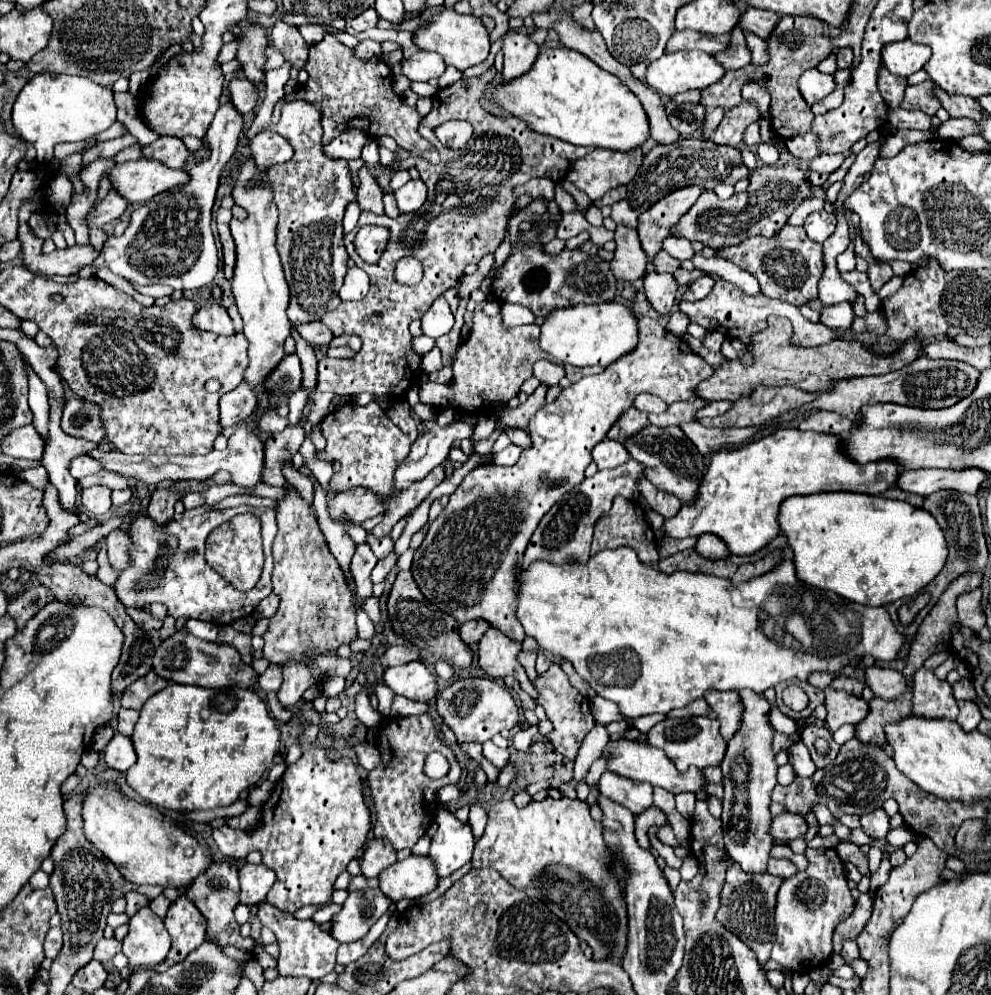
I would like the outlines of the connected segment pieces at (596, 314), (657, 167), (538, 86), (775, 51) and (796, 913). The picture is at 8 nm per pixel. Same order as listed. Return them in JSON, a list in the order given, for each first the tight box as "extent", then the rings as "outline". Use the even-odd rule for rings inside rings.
[{"extent":[540,302,638,366],"outline":[[[620,302],[578,304],[554,310],[546,316],[540,334],[540,348],[562,364],[572,366],[610,366],[638,346],[638,314]]]},{"extent":[612,138,750,228],"outline":[[[680,138],[674,142],[674,146],[654,146],[644,158],[634,180],[628,184],[628,196],[622,202],[612,204],[612,220],[616,224],[636,228],[638,216],[674,190],[694,184],[704,186],[706,190],[714,190],[718,182],[734,186],[742,178],[750,178],[750,170],[742,162],[742,152],[734,146],[720,146],[712,140],[694,138]]]},{"extent":[492,46,650,152],"outline":[[[566,46],[548,48],[542,52],[532,66],[528,74],[522,78],[516,78],[514,82],[500,84],[492,94],[492,102],[502,106],[512,116],[522,118],[528,122],[536,132],[550,134],[554,138],[562,138],[564,142],[576,144],[576,146],[592,146],[592,148],[606,148],[614,152],[630,152],[640,148],[650,138],[650,126],[648,116],[640,104],[640,100],[630,92],[622,80],[612,76],[610,72],[602,70],[598,64],[594,64],[584,54],[578,54],[576,50],[570,50]]]},{"extent":[702,14,834,140],"outline":[[[784,14],[780,16],[766,44],[768,44],[768,62],[748,64],[740,70],[726,72],[722,82],[716,82],[714,86],[702,90],[702,106],[710,106],[710,108],[738,106],[742,102],[740,96],[742,86],[746,82],[760,82],[772,96],[772,132],[782,136],[784,140],[798,134],[806,134],[812,130],[814,114],[798,90],[798,78],[806,68],[818,66],[834,50],[834,38],[830,36],[830,26],[818,18]]]},{"extent":[772,848,856,974],"outline":[[[808,848],[804,852],[810,860],[804,872],[782,882],[778,890],[778,902],[774,912],[776,942],[772,948],[772,960],[790,972],[804,974],[832,954],[832,936],[842,920],[852,916],[856,898],[848,888],[848,880],[842,868],[842,860],[834,848]]]}]

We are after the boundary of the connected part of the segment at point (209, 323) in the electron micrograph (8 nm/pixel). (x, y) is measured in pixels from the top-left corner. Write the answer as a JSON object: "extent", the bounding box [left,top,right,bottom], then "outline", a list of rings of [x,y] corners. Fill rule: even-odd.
{"extent":[194,302,234,336],"outline":[[[208,302],[204,304],[196,314],[194,314],[194,326],[214,332],[214,334],[222,334],[222,336],[230,336],[234,334],[234,324],[232,318],[228,316],[226,308],[216,304],[216,302]]]}

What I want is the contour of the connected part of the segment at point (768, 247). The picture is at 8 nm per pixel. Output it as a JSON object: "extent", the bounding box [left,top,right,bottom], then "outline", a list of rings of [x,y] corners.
{"extent":[716,226,822,306],"outline":[[[782,226],[774,236],[752,236],[746,242],[736,246],[726,246],[716,250],[716,258],[724,258],[740,266],[742,270],[754,274],[760,282],[762,294],[768,298],[778,298],[790,302],[794,306],[802,306],[804,302],[818,296],[816,284],[822,274],[822,244],[812,242],[802,226]]]}

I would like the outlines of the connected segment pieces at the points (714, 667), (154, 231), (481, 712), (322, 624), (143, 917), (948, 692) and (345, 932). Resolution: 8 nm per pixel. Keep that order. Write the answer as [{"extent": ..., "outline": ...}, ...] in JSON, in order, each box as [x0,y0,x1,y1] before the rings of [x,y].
[{"extent":[516,548,906,718],"outline":[[[616,548],[616,550],[602,550],[602,552],[598,552],[598,556],[592,556],[590,558],[590,562],[588,564],[570,564],[570,566],[554,566],[554,564],[550,564],[550,562],[534,562],[528,570],[522,570],[522,574],[520,574],[520,604],[518,604],[518,610],[516,610],[516,614],[518,614],[518,620],[522,622],[522,626],[524,626],[524,630],[526,630],[526,634],[528,636],[534,636],[536,638],[536,642],[538,642],[538,646],[542,648],[542,650],[546,650],[546,652],[550,652],[550,654],[554,654],[554,656],[558,656],[560,660],[568,660],[568,662],[572,662],[574,664],[574,670],[584,678],[584,680],[588,680],[590,682],[590,686],[602,696],[602,698],[606,698],[606,700],[612,700],[612,702],[616,702],[618,706],[620,706],[620,712],[626,716],[626,718],[638,718],[638,716],[644,716],[644,714],[668,714],[670,710],[674,710],[674,708],[684,708],[684,706],[688,706],[690,702],[694,702],[694,700],[698,700],[698,698],[702,698],[704,696],[704,692],[706,690],[744,690],[744,688],[750,688],[750,690],[754,690],[754,692],[764,692],[766,688],[774,688],[776,684],[780,684],[780,682],[792,682],[792,680],[800,680],[800,682],[808,682],[808,676],[810,674],[814,674],[814,672],[828,672],[828,674],[838,674],[844,666],[848,666],[854,658],[864,658],[864,656],[872,656],[874,660],[886,660],[886,662],[892,662],[892,660],[896,660],[898,658],[898,654],[900,654],[900,650],[906,646],[906,636],[904,634],[900,634],[898,630],[896,630],[896,626],[894,626],[894,622],[892,622],[892,618],[890,618],[890,614],[888,614],[888,610],[884,608],[884,606],[880,606],[880,608],[870,608],[870,606],[860,606],[860,604],[854,604],[854,602],[848,602],[848,600],[844,600],[844,598],[840,598],[840,596],[836,596],[836,594],[828,594],[828,592],[824,592],[824,590],[818,590],[818,588],[808,588],[804,582],[800,582],[798,580],[798,576],[796,576],[796,566],[794,566],[794,562],[792,560],[784,560],[784,562],[780,562],[776,568],[772,568],[768,574],[762,574],[762,576],[756,576],[756,578],[750,578],[750,580],[746,580],[746,582],[742,582],[742,584],[738,584],[738,586],[734,586],[730,580],[726,580],[726,578],[716,578],[716,576],[710,576],[710,574],[702,574],[702,572],[676,572],[676,574],[664,574],[664,572],[660,572],[660,570],[654,570],[652,566],[646,566],[646,564],[642,564],[640,560],[638,560],[638,556],[634,554],[634,550],[630,550],[630,548]]]},{"extent":[94,98,242,290],"outline":[[[226,98],[208,130],[210,158],[188,170],[192,180],[186,186],[178,186],[178,190],[166,190],[166,194],[158,194],[158,198],[152,198],[136,208],[132,212],[128,230],[120,238],[106,240],[100,256],[94,262],[94,270],[106,266],[114,274],[138,286],[168,284],[174,290],[196,290],[210,284],[218,272],[218,250],[210,228],[212,206],[222,168],[230,162],[238,146],[242,126],[242,114],[234,108],[232,100]]]},{"extent":[436,678,518,744],"outline":[[[464,678],[456,680],[436,698],[436,710],[442,720],[454,730],[458,742],[484,744],[502,730],[512,730],[518,724],[518,706],[512,694],[490,678]]]},{"extent":[264,486,356,664],"outline":[[[288,486],[288,496],[278,500],[278,534],[274,540],[274,572],[272,572],[272,584],[274,592],[280,596],[280,608],[272,616],[272,622],[268,630],[264,632],[264,658],[274,664],[284,664],[288,660],[300,660],[308,648],[314,648],[318,652],[336,650],[340,644],[350,642],[356,638],[356,610],[352,604],[350,586],[328,550],[328,544],[324,542],[324,536],[318,528],[316,516],[312,514],[312,508],[308,502],[304,502],[294,486]]]},{"extent":[120,906,170,978],"outline":[[[149,906],[138,910],[138,914],[130,920],[130,932],[124,938],[124,954],[128,958],[128,966],[120,970],[122,978],[130,978],[134,968],[156,966],[160,964],[170,950],[170,936]]]},{"extent":[912,668,958,718],"outline":[[[920,668],[914,680],[912,714],[922,718],[958,718],[956,698],[952,696],[952,686],[946,680],[938,680],[934,672]]]},{"extent":[332,888,392,942],"outline":[[[380,888],[350,892],[342,910],[332,918],[332,934],[338,942],[354,942],[362,938],[390,904],[392,900]]]}]

